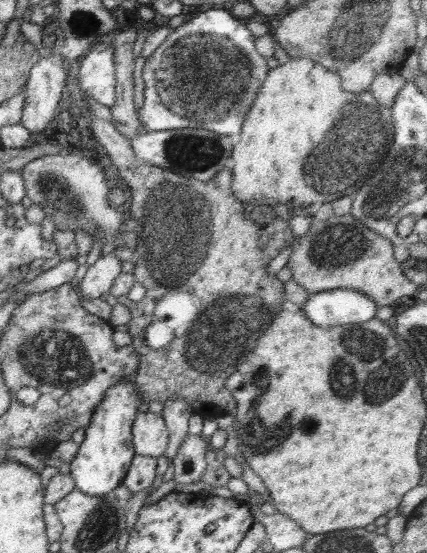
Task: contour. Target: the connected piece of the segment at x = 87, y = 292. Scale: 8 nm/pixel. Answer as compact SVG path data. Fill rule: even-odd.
M114 252L100 255L93 265L88 267L82 281L79 282L80 299L97 299L108 293L113 280L121 273L122 261Z

